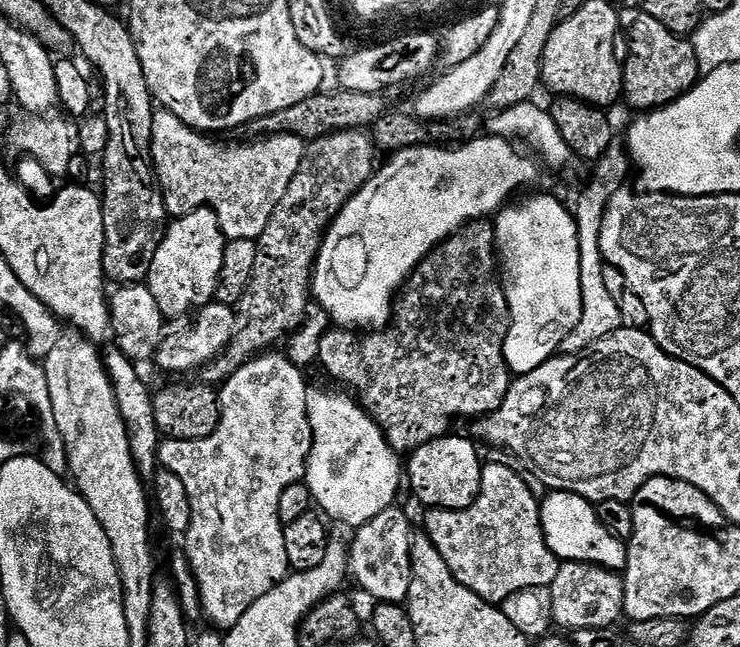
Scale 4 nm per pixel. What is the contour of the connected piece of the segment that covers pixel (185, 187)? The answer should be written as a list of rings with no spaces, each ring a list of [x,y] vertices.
[[[159,109],[153,113],[152,117],[152,138],[150,141],[150,164],[154,169],[156,168],[156,180],[158,185],[159,195],[162,197],[162,208],[169,212],[169,217],[175,218],[178,216],[185,216],[198,210],[199,208],[211,208],[216,214],[216,218],[220,223],[220,231],[224,233],[228,240],[254,240],[260,239],[260,235],[266,230],[266,226],[270,222],[270,218],[274,214],[274,210],[278,206],[278,202],[282,202],[282,198],[286,194],[286,190],[290,186],[290,182],[294,178],[294,174],[298,170],[298,166],[302,162],[304,153],[306,151],[305,141],[298,139],[296,136],[287,134],[268,134],[263,138],[256,138],[253,144],[244,144],[241,148],[219,148],[216,144],[211,144],[207,135],[195,132],[194,129],[188,128],[185,123],[172,112],[167,112],[164,109]]]

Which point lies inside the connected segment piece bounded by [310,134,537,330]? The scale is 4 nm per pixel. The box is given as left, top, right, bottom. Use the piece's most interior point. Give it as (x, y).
(420, 197)

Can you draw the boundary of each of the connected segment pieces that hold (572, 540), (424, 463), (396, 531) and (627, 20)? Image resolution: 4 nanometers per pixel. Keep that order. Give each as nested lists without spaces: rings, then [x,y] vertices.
[[[549,491],[545,500],[539,501],[540,529],[544,532],[544,541],[549,550],[554,553],[557,560],[573,564],[594,564],[598,568],[607,568],[617,574],[623,573],[628,561],[628,549],[623,543],[616,544],[616,540],[604,529],[602,521],[596,517],[597,509],[581,496],[574,496],[570,492]]]
[[[440,436],[437,440],[428,440],[421,448],[413,450],[408,462],[406,460],[406,484],[429,509],[468,508],[480,494],[482,459],[471,444],[473,441],[465,436]]]
[[[393,506],[371,518],[360,528],[350,543],[350,576],[360,583],[364,592],[381,604],[403,605],[408,599],[408,587],[412,581],[412,524],[399,506]]]
[[[639,10],[633,12],[620,12],[621,29],[628,28],[628,57],[622,60],[622,100],[630,107],[637,108],[637,113],[647,114],[655,109],[664,108],[672,104],[678,97],[683,96],[698,79],[696,56],[692,53],[691,43],[687,39],[679,40],[673,29],[662,26],[650,14]]]

